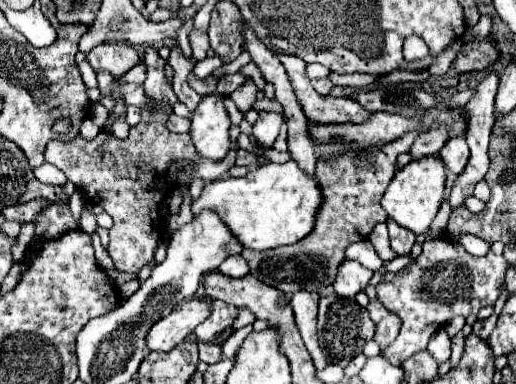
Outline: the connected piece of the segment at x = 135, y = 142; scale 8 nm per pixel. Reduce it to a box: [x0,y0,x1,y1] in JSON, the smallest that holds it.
[44,48,196,274]

